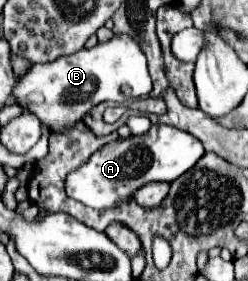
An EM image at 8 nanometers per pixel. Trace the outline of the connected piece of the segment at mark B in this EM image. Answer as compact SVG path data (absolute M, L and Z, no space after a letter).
M113 35L109 41L97 43L91 49L79 49L71 55L63 55L47 65L31 65L27 75L17 83L17 103L29 113L37 115L51 131L71 127L81 121L91 107L103 101L125 103L151 93L151 77L147 73L147 61L139 43L127 35Z

